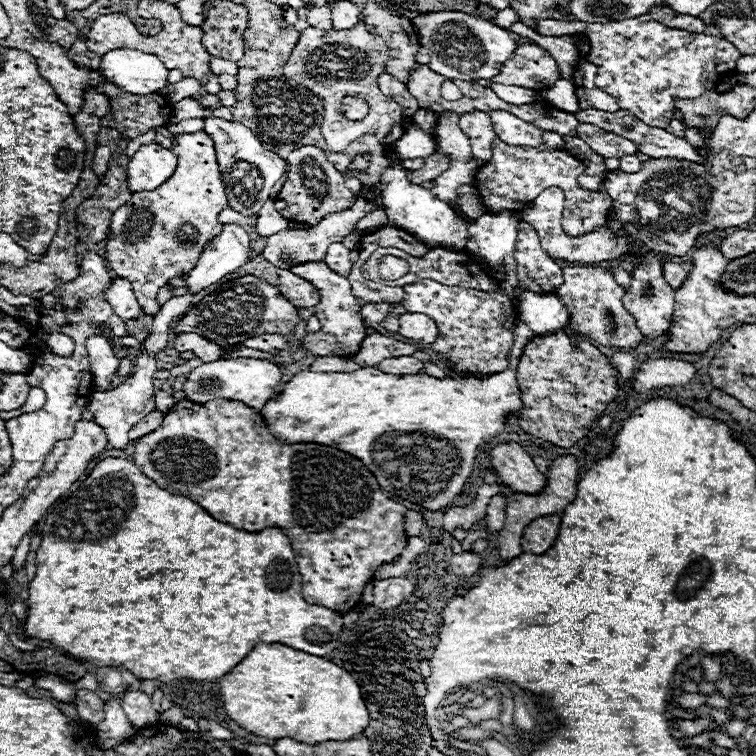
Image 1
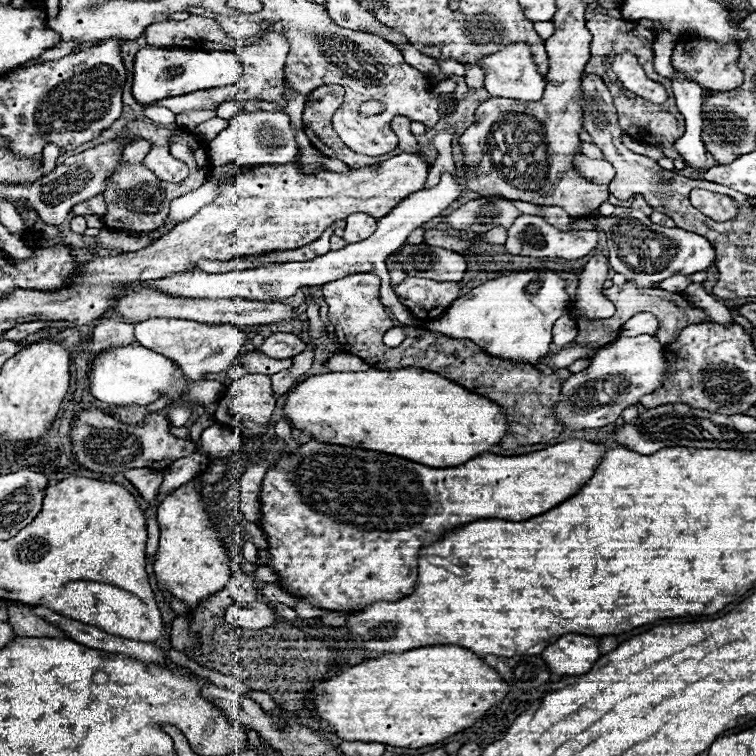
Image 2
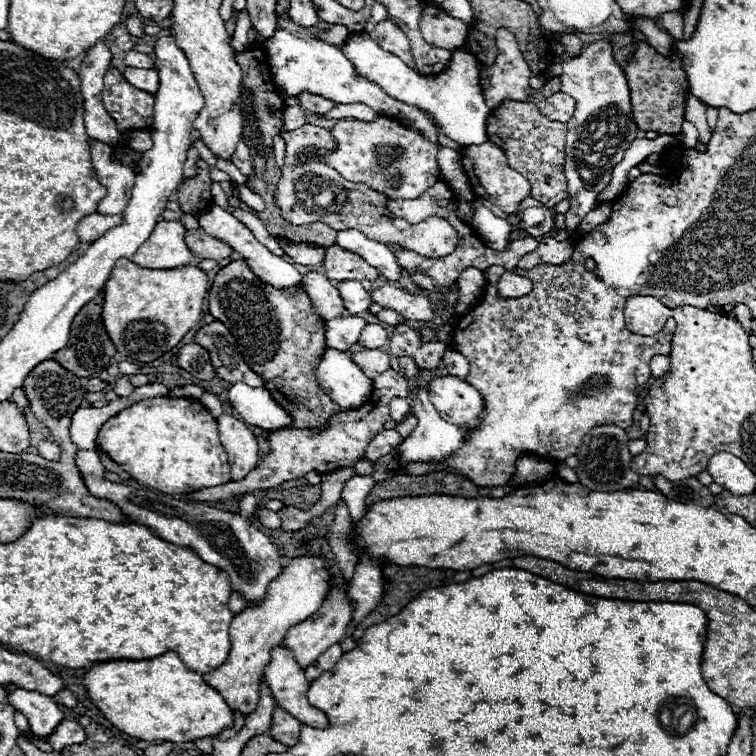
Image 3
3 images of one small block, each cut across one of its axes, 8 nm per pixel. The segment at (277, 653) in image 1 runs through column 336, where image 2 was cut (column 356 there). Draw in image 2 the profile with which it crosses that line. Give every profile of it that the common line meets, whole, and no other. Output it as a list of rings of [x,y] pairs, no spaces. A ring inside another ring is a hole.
[[[424,646],[402,654],[384,654],[380,658],[346,668],[316,688],[314,702],[318,714],[336,728],[336,734],[342,740],[380,742],[398,748],[424,748],[470,728],[492,706],[500,704],[510,690],[512,688],[502,682],[500,674],[488,668],[484,660],[474,656],[470,650],[460,646]]]

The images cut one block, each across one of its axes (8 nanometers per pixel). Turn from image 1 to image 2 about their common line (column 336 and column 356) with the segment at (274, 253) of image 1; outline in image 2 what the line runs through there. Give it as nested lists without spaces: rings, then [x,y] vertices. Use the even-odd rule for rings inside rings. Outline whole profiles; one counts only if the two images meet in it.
[[[356,212],[356,214],[348,216],[346,222],[348,222],[348,224],[346,224],[346,230],[344,230],[344,240],[346,240],[348,244],[360,242],[360,240],[372,236],[374,230],[376,230],[376,218],[368,216],[368,214],[364,214],[364,212]]]

